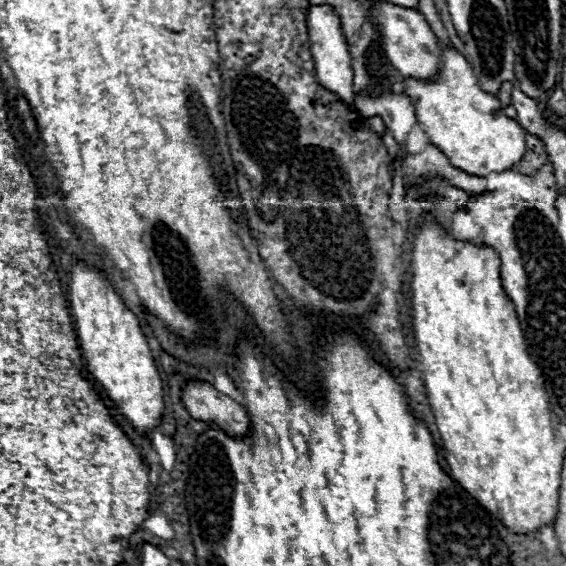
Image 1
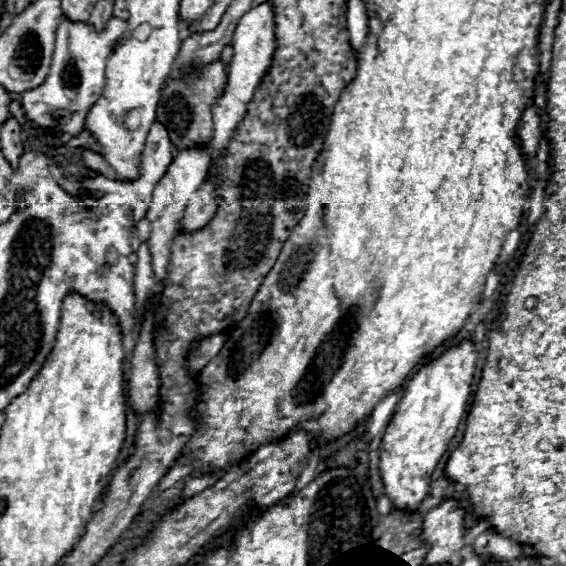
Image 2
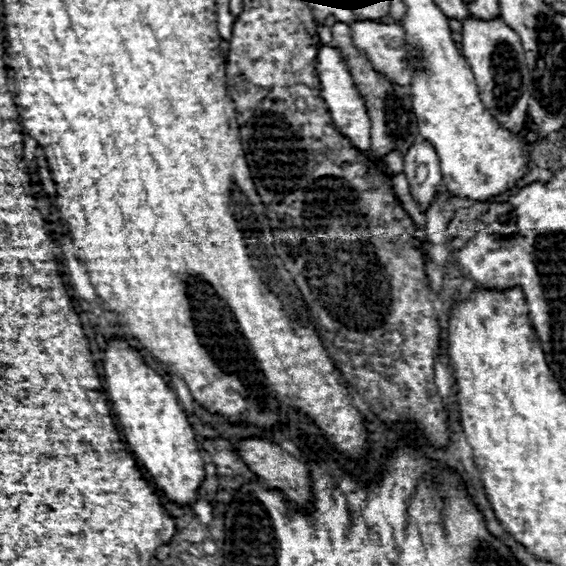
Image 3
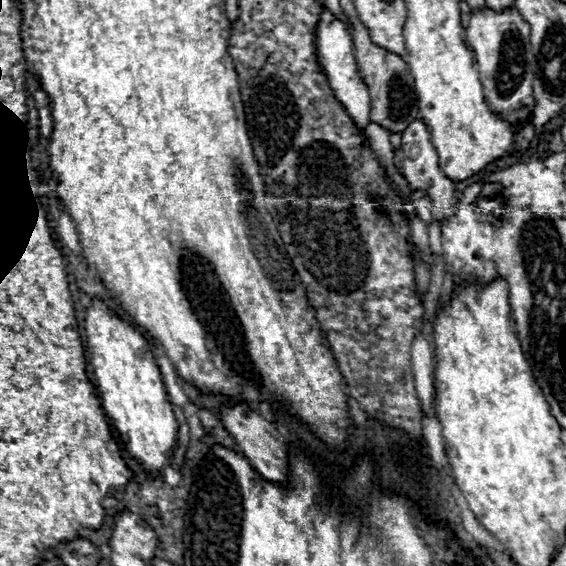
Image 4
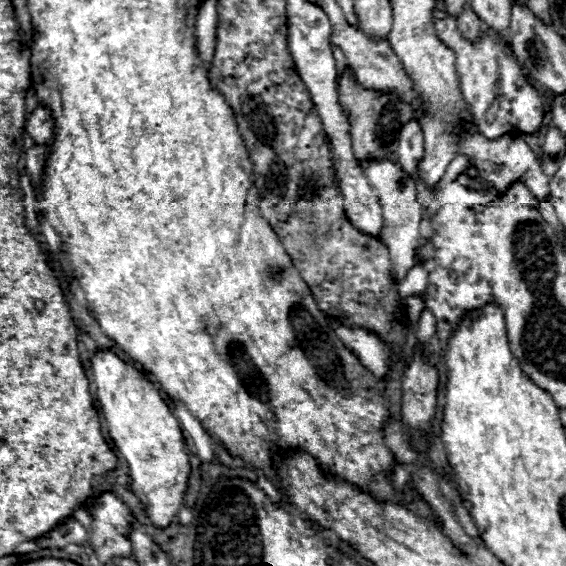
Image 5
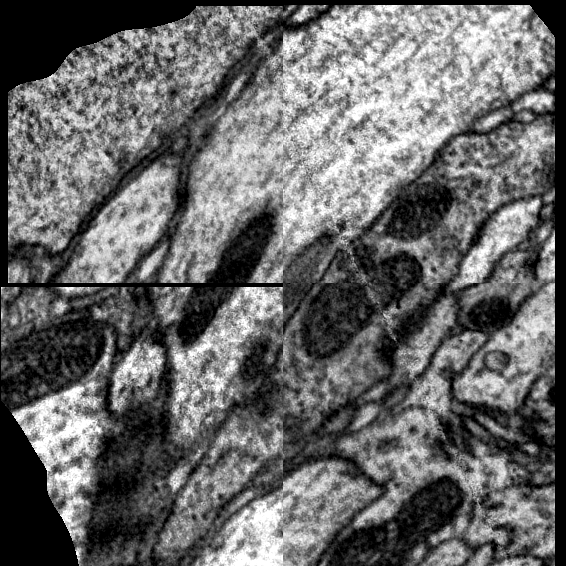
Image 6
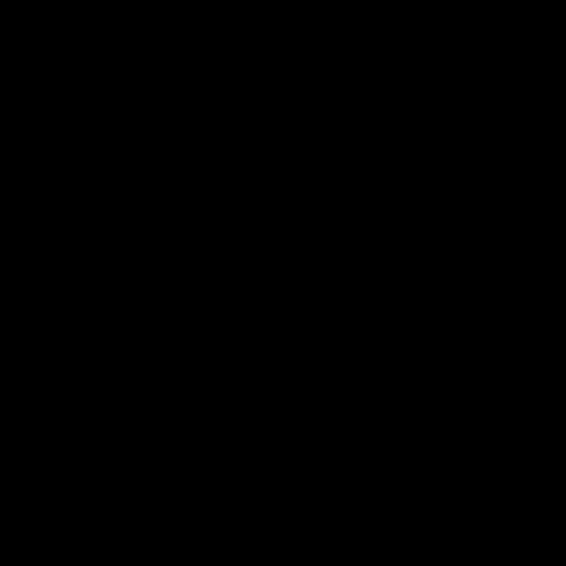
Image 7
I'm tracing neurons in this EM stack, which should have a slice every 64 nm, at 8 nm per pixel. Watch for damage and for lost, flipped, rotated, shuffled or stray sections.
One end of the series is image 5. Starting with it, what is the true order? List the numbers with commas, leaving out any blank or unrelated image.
5, 2, 6, 4, 3, 1

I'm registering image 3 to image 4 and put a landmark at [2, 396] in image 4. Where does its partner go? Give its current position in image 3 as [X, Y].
[31, 459]

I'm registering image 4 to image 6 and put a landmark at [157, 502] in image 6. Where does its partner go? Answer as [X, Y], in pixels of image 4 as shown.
[393, 500]

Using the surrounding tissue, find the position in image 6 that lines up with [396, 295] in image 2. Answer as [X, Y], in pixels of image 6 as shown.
[242, 209]

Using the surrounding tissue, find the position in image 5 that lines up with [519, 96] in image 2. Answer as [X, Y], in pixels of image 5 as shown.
[46, 96]

